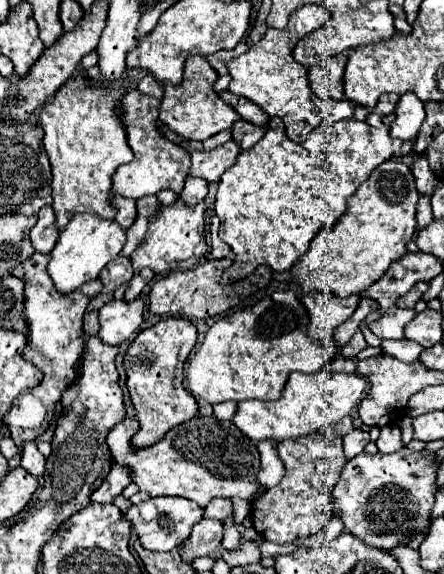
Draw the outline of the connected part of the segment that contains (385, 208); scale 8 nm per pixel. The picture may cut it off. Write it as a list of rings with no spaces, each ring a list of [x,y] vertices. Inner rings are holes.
[[[385,161],[383,165],[375,167],[367,183],[363,183],[363,187],[355,191],[347,207],[347,215],[343,215],[343,219],[339,219],[335,227],[327,227],[325,231],[319,231],[319,235],[315,235],[315,239],[309,243],[309,249],[291,267],[291,279],[301,289],[301,295],[321,291],[337,297],[349,297],[353,293],[363,293],[369,285],[381,279],[381,275],[389,269],[391,261],[407,253],[405,243],[413,237],[417,227],[417,217],[415,217],[417,201],[419,201],[419,193],[415,187],[415,177],[407,165],[399,161]]]

